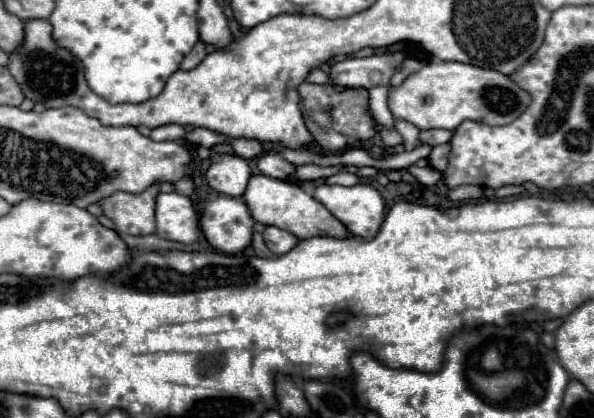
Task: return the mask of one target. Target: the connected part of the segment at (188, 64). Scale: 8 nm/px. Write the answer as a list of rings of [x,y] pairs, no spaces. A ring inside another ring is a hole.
[[[199,41],[199,43],[193,47],[193,51],[181,61],[181,69],[183,69],[183,71],[195,69],[195,65],[199,65],[199,61],[203,61],[203,57],[205,57],[205,43]]]

